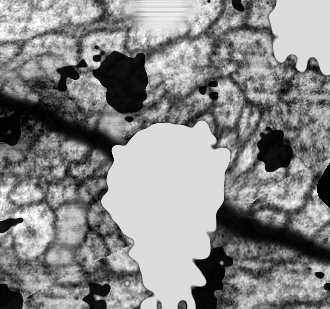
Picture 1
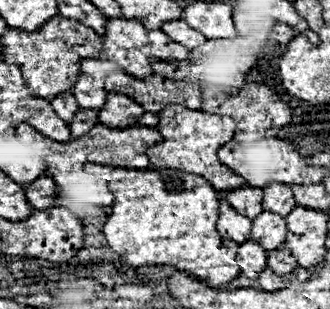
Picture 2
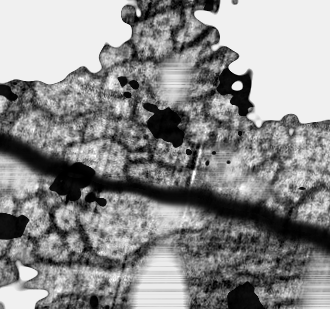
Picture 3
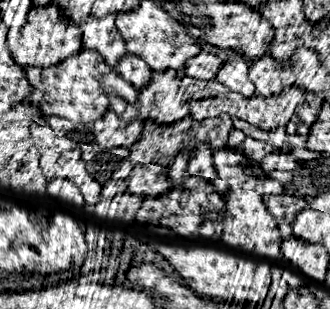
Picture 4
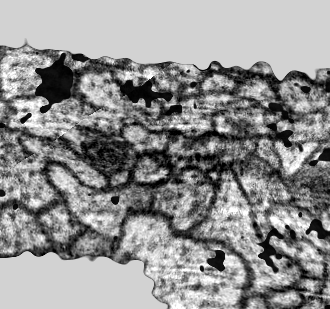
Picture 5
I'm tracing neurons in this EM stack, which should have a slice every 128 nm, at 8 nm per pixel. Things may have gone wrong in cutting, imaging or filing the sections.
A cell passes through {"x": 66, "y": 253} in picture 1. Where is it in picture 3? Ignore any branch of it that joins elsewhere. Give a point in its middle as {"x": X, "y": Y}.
{"x": 23, "y": 251}

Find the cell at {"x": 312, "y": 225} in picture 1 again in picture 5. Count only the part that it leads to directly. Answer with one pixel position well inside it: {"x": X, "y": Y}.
{"x": 16, "y": 232}

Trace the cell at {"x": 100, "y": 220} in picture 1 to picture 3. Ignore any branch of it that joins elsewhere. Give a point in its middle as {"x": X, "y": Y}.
{"x": 64, "y": 218}

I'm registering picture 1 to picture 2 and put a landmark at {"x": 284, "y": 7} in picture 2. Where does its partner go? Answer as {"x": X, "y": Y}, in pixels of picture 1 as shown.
{"x": 17, "y": 55}

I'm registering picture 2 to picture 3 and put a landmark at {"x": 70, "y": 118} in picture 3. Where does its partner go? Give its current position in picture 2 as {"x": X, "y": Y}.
{"x": 228, "y": 91}

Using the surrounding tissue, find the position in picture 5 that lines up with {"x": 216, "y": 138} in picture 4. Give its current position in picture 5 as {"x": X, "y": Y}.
{"x": 236, "y": 147}

